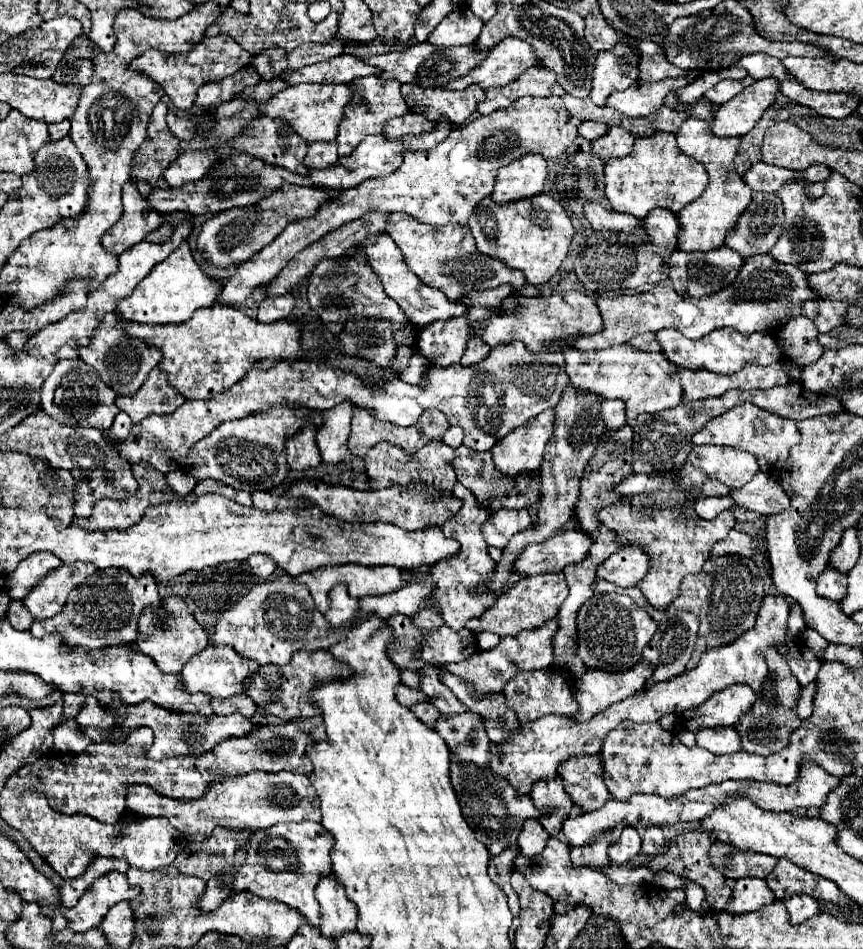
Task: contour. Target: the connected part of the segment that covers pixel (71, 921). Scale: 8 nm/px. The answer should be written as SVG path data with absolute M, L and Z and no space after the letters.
M109 872L109 874L101 876L99 880L95 880L93 886L89 886L89 890L79 898L77 906L65 908L65 906L41 906L39 904L39 908L41 908L41 912L45 916L51 916L53 926L55 926L55 932L59 932L63 928L71 928L73 932L85 932L85 930L97 928L99 922L101 922L101 918L107 914L107 910L113 904L117 904L121 900L133 900L137 894L139 894L137 886L131 886L127 882L127 876L125 874L121 874L121 872Z

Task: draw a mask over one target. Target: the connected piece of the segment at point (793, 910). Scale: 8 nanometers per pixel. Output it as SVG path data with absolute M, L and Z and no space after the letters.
M795 894L791 898L785 898L785 908L789 912L789 922L791 924L801 924L803 920L811 918L813 914L817 914L817 900L805 896L805 894Z

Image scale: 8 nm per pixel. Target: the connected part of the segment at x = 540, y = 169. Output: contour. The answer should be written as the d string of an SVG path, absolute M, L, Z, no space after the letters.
M525 154L499 170L493 200L511 202L537 196L543 192L545 176L547 160L541 154Z

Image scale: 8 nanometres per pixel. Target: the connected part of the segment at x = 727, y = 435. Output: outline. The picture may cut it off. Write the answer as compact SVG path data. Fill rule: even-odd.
M741 402L727 410L725 414L713 418L705 428L701 428L693 436L693 444L719 444L719 446L733 446L737 450L745 450L753 454L761 466L761 472L767 476L775 474L785 466L785 460L789 456L789 450L799 442L799 430L797 422L791 418L781 418L777 414L771 414L759 406L753 406L751 402Z

